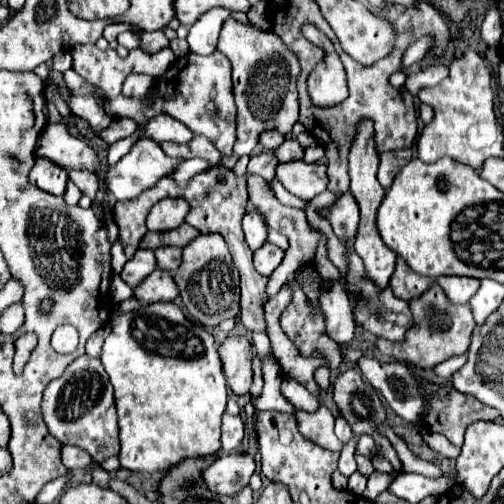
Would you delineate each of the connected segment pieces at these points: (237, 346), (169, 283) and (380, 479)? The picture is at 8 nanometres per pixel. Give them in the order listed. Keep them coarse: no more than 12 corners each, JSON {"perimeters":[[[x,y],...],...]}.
{"perimeters":[[[245,337],[219,345],[223,373],[235,395],[251,387],[253,347]],[[155,269],[135,289],[143,303],[173,301],[179,291],[165,269]],[[373,471],[363,497],[373,501],[387,489],[397,471],[387,475]]]}

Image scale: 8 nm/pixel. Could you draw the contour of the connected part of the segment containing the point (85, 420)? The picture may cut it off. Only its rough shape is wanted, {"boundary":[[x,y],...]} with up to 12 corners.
{"boundary":[[81,355],[43,391],[43,419],[93,463],[119,455],[113,385]]}

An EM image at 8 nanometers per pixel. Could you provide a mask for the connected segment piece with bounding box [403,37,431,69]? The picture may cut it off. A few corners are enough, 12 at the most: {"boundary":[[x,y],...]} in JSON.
{"boundary":[[429,37],[419,39],[407,49],[403,57],[403,69],[429,53]]}

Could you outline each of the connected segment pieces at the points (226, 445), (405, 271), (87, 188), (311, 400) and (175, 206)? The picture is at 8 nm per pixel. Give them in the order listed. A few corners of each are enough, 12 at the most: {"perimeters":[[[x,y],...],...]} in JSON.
{"perimeters":[[[223,415],[221,443],[225,451],[243,441],[241,417]],[[399,257],[389,287],[403,299],[415,299],[431,287]],[[69,171],[69,179],[95,199],[101,189],[97,175]],[[285,377],[281,395],[297,409],[313,413],[319,399]],[[161,199],[147,215],[149,231],[177,229],[185,199]]]}

